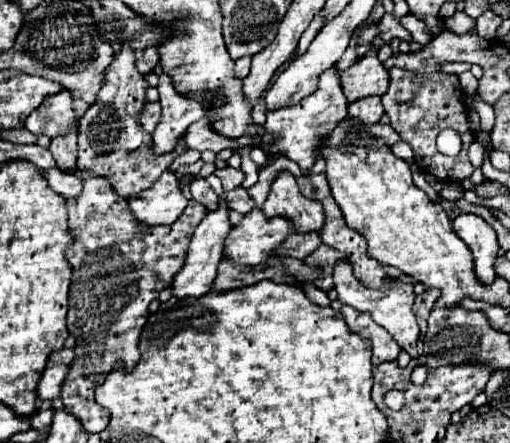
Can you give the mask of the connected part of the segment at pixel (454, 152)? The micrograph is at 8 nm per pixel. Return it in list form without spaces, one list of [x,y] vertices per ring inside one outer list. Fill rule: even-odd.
[[[446,128],[446,130],[440,132],[440,136],[438,136],[438,150],[442,154],[446,154],[446,156],[458,156],[460,148],[462,148],[462,140],[460,140],[460,136],[454,130]]]

